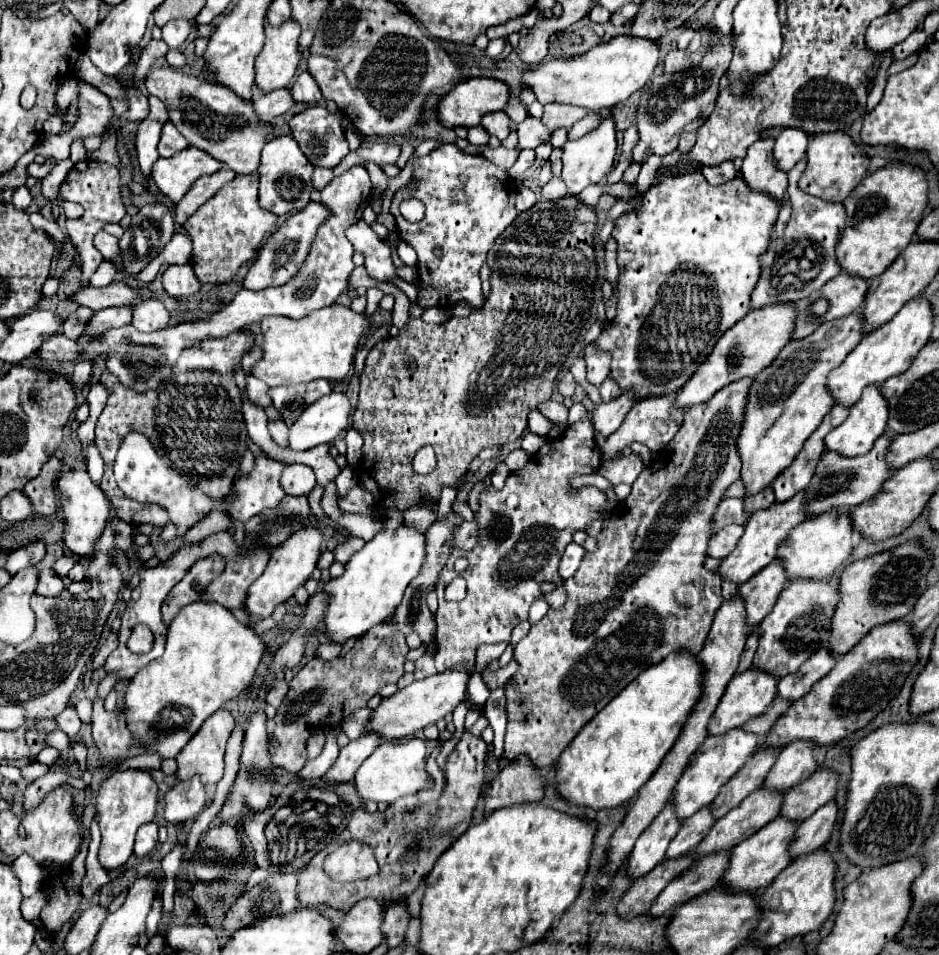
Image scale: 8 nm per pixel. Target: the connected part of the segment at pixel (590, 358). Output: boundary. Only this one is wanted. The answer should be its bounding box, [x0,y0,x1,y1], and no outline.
[585,341,609,385]

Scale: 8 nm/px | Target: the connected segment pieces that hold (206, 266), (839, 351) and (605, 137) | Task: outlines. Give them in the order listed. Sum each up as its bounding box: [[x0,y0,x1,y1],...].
[[183,171,279,283],[737,311,865,495],[563,119,617,195]]

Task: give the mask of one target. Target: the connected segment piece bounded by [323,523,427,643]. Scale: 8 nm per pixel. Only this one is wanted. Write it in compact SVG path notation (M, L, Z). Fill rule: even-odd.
M401 523L395 531L381 529L371 541L365 543L361 551L349 559L345 573L325 585L325 591L331 595L331 599L323 621L323 631L327 631L335 643L343 643L389 619L395 607L401 603L405 587L413 577L419 575L425 559L425 533L415 525Z

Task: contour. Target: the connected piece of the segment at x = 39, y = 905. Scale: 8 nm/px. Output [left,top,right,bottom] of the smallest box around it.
[21,891,47,921]

